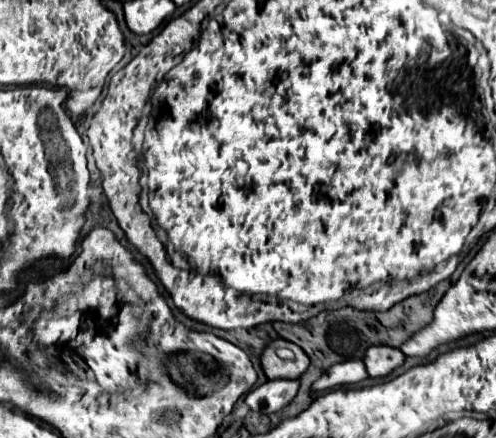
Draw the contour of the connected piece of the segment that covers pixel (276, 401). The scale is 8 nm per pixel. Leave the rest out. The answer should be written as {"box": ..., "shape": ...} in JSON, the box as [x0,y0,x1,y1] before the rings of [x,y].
{"box":[245,379,299,413],"shape":[[[275,379],[275,381],[267,381],[263,385],[253,387],[245,397],[245,405],[251,411],[259,411],[259,413],[275,413],[281,407],[285,407],[297,393],[299,383],[297,381],[283,381],[283,379]]]}

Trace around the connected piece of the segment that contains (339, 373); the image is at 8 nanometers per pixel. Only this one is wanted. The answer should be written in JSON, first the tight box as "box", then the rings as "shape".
{"box":[311,361,367,391],"shape":[[[343,361],[343,363],[335,363],[331,365],[313,385],[311,391],[325,391],[325,389],[333,389],[333,387],[341,387],[341,385],[351,385],[351,383],[359,383],[367,379],[363,361]]]}

